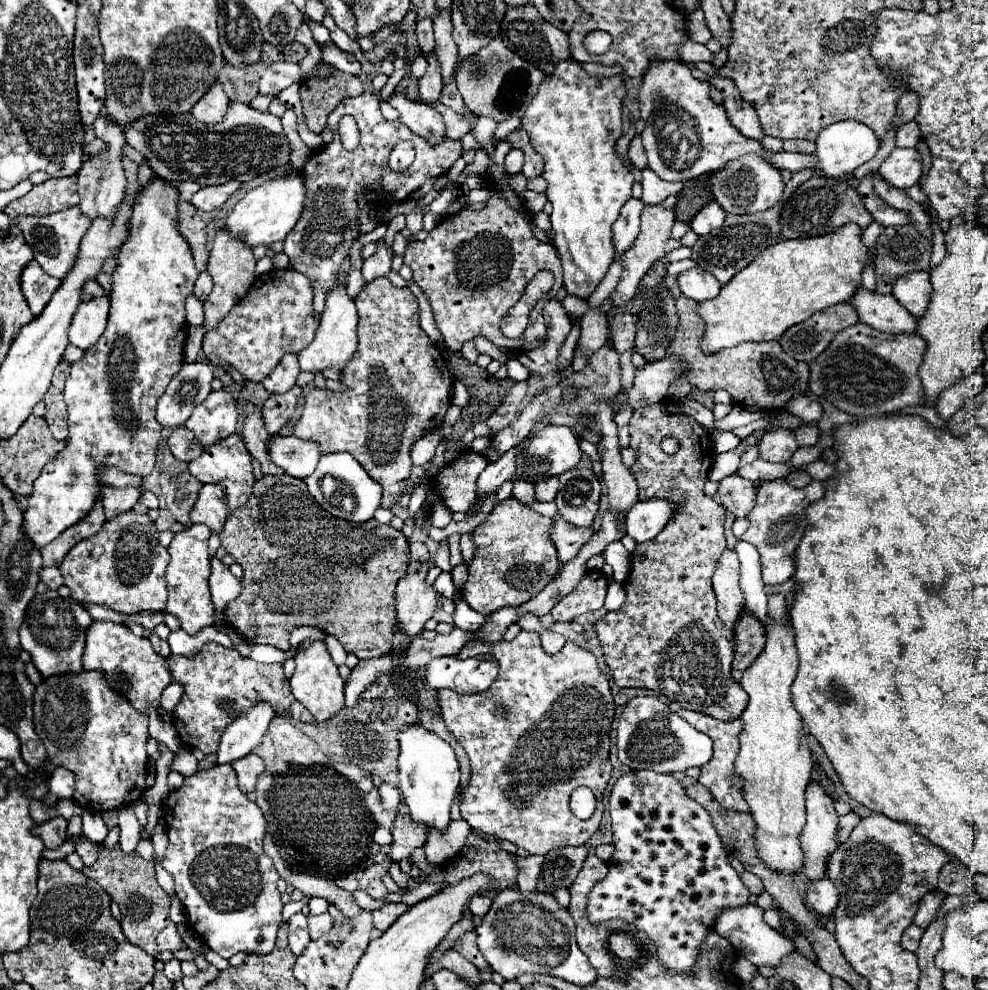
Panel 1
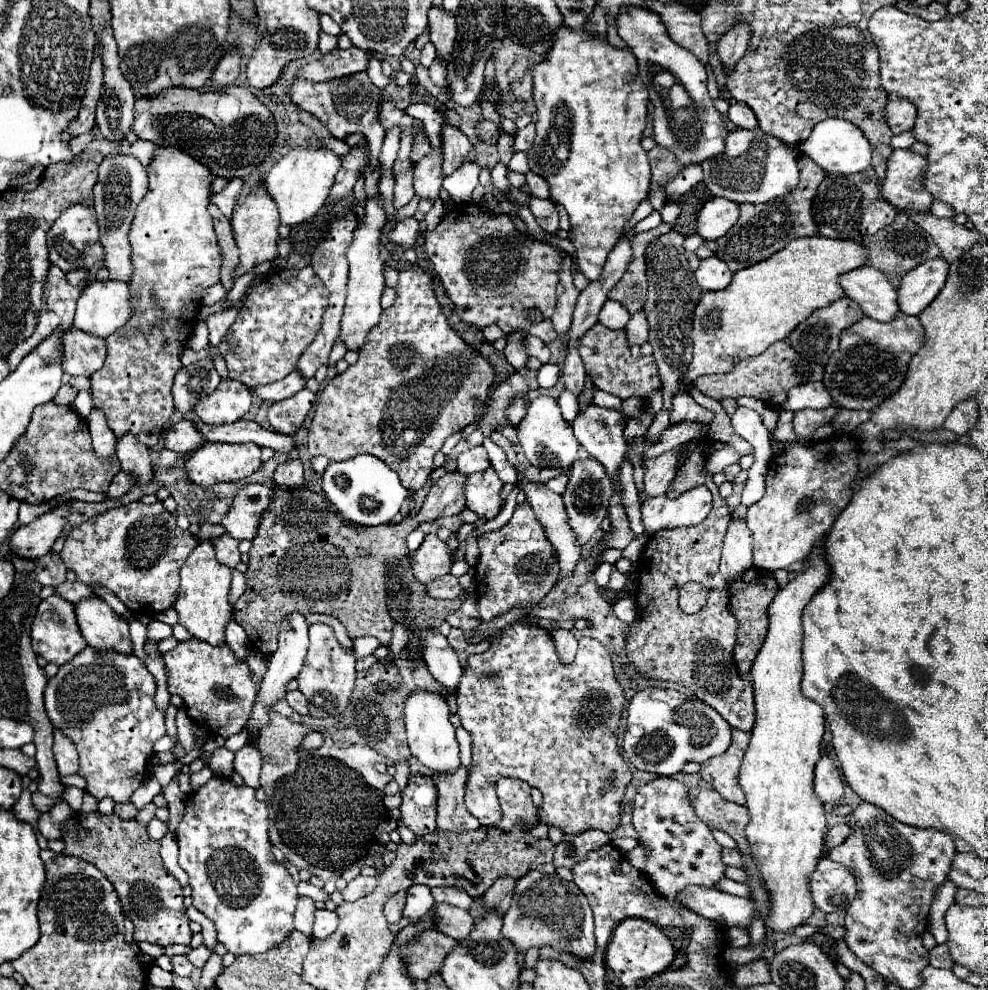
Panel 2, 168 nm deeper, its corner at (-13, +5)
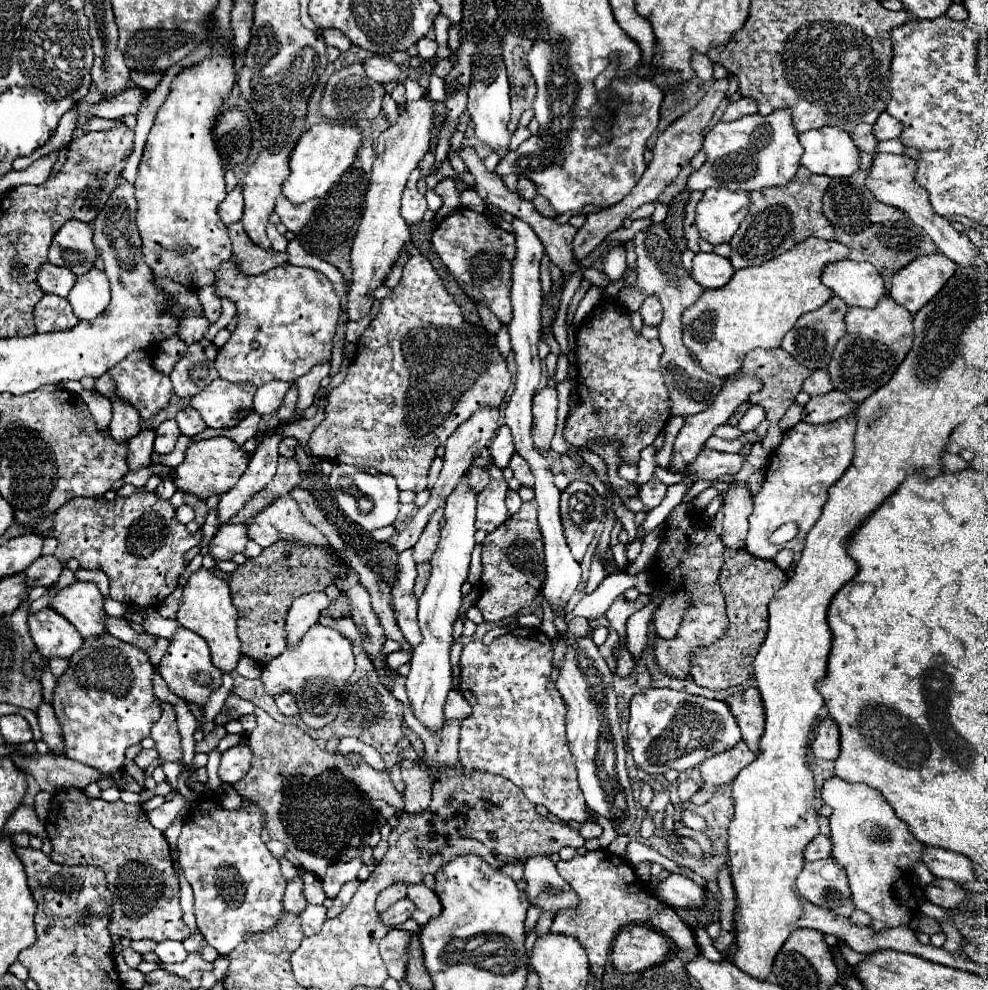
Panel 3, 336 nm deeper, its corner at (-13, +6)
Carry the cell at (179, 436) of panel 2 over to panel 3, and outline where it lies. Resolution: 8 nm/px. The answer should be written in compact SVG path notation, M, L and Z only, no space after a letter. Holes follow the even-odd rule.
M169 419L165 423L161 423L157 427L157 437L155 437L155 445L153 445L153 451L159 453L159 455L165 455L165 453L171 453L175 443L177 443L177 437L181 435L175 419Z

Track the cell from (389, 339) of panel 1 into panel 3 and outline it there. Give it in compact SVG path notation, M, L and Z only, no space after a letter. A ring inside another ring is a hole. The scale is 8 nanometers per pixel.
M415 255L411 257L405 267L403 267L403 275L399 279L399 283L395 285L393 293L389 297L385 297L381 301L381 309L377 313L377 317L369 323L369 327L363 331L361 339L357 341L357 353L347 369L347 375L345 375L345 381L335 387L329 397L327 397L327 407L325 407L325 419L321 421L321 425L313 431L311 439L309 439L309 449L313 451L313 455L317 457L325 457L325 459L331 459L331 461L337 461L337 463L347 463L347 465L355 465L355 467L373 467L377 469L379 473L387 473L387 475L393 475L395 481L397 481L397 487L403 491L403 489L409 489L409 491L423 491L427 487L427 475L429 475L429 467L435 459L435 451L437 447L447 441L451 437L451 433L455 433L455 429L467 421L477 409L489 405L489 407L499 407L507 389L511 385L511 373L507 369L507 359L501 355L501 351L497 349L497 343L495 343L495 335L489 333L487 329L479 327L479 325L473 325L473 323L467 323L463 319L463 313L459 309L459 305L453 301L453 297L447 293L447 289L443 287L437 271L431 267L431 263L423 257L423 255Z

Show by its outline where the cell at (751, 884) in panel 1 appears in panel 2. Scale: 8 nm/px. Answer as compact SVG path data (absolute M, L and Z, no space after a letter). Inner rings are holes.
M723 848L723 862L725 862L727 866L743 868L743 858L741 858L741 854L739 854L737 850L727 850L727 848Z

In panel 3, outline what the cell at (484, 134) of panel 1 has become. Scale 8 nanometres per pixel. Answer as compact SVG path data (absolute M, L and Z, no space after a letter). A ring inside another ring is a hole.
M519 127L512 134L511 142L509 145L510 151L515 151L519 145L531 136L531 132L527 127Z

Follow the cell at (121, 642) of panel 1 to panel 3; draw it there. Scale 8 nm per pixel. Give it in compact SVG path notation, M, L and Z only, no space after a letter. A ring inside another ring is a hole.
M75 581L59 589L49 607L63 615L83 637L93 637L105 633L105 609L103 595L95 583Z

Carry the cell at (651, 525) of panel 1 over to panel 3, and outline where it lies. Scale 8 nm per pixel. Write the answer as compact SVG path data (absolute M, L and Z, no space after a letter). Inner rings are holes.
M651 479L651 481L647 481L643 485L643 489L639 489L639 499L643 501L643 505L653 509L653 507L657 507L663 501L665 491L667 491L665 483L661 483L659 479Z

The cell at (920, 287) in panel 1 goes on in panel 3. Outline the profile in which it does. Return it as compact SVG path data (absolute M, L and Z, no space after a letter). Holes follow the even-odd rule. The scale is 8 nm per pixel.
M943 253L919 257L919 261L913 261L907 269L895 273L889 295L911 313L917 313L931 297L935 297L935 293L939 293L955 269L957 265L943 257Z

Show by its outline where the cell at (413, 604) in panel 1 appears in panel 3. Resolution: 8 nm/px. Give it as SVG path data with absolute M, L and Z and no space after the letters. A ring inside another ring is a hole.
M437 509L433 515L431 515L431 521L427 523L427 527L423 529L415 549L413 549L413 559L415 563L425 563L431 559L431 555L435 553L437 549L437 541L439 541L439 519L443 517L443 509Z

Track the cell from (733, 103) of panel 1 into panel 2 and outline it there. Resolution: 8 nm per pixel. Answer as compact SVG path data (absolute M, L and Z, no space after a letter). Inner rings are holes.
M733 102L727 116L729 116L729 120L731 120L737 128L747 128L747 130L759 128L759 122L757 122L757 118L755 118L755 112L753 112L747 104Z

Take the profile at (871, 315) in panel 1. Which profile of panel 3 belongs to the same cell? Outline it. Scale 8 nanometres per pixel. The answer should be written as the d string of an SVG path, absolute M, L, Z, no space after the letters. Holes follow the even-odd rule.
M851 259L829 263L821 273L821 281L849 307L875 307L887 293L879 271L871 263Z

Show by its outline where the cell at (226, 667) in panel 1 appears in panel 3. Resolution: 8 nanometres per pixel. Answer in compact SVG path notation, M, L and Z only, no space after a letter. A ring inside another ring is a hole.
M179 627L175 631L175 635L169 641L169 649L167 655L161 659L161 663L157 665L159 673L163 675L163 679L167 681L171 693L175 693L181 699L205 705L209 695L221 685L221 671L211 663L211 653L209 653L209 645L207 641L203 641L203 637L199 637L197 633Z

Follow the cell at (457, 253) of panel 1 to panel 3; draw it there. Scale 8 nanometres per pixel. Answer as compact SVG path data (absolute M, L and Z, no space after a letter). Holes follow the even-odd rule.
M457 209L441 221L433 233L433 247L441 261L457 279L459 287L473 299L483 301L501 323L511 323L511 263L515 257L515 237L493 225L483 213Z

